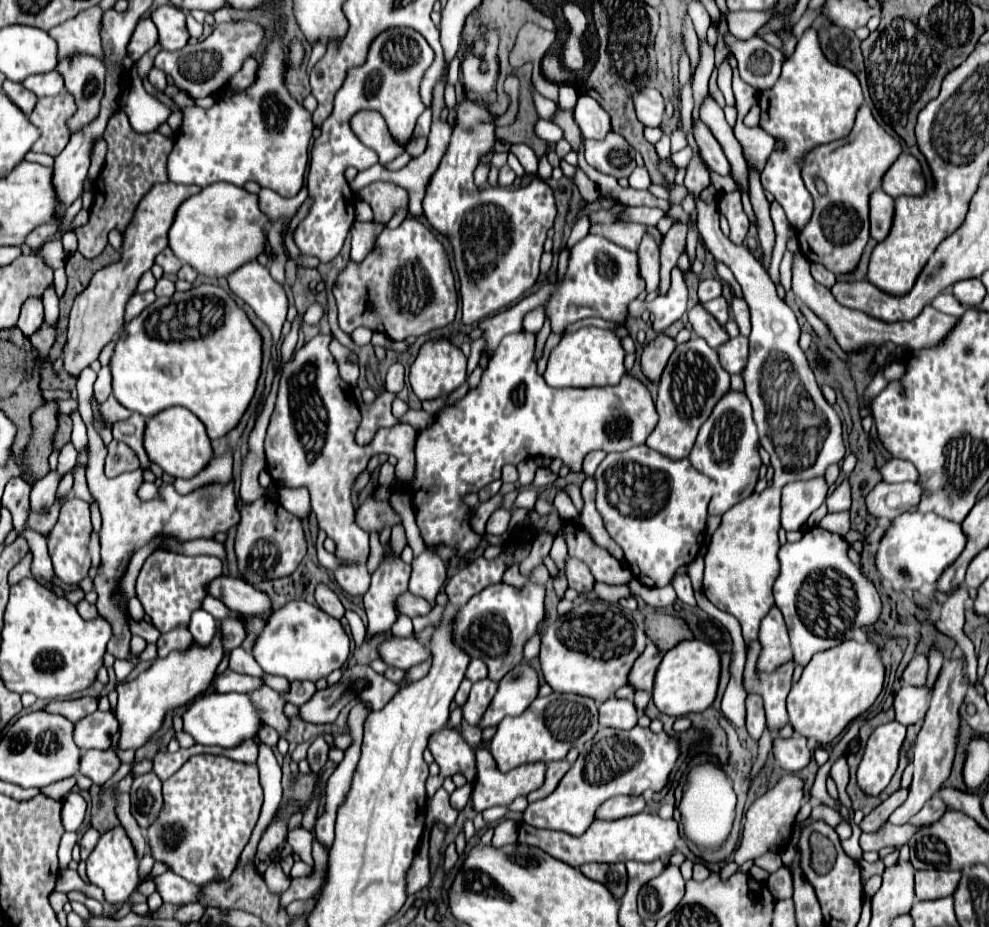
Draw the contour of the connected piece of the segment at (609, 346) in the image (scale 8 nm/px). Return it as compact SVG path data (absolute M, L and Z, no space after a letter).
M596 326L580 328L572 334L562 336L558 346L552 348L548 358L548 368L544 372L544 380L552 388L580 388L580 386L610 386L618 384L624 376L624 348L620 336L612 330L602 330Z

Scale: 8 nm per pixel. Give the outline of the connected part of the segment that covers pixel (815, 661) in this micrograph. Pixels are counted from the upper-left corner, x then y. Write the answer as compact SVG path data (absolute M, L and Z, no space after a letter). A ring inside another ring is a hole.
M846 640L840 646L834 646L826 652L820 652L818 656L814 656L808 666L804 668L800 680L796 684L792 684L792 690L788 694L788 718L790 724L794 728L796 734L806 736L806 738L814 738L820 746L826 746L828 742L832 742L854 718L858 718L860 714L864 714L872 702L876 700L876 696L880 694L884 684L884 666L880 662L878 656L878 648L874 646L874 642L856 642L856 640Z

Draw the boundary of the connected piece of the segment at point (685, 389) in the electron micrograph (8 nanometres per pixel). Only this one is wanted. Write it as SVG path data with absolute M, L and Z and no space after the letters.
M692 336L692 340L678 344L660 380L656 400L660 420L652 430L652 434L648 436L646 446L674 460L688 458L700 426L706 422L714 404L726 394L728 388L730 388L730 374L726 374L726 370L718 364L716 350L706 346L706 342L698 336Z

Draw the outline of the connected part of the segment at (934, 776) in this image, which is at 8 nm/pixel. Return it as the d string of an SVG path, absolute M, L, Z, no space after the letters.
M962 656L960 658L952 658L950 662L946 662L946 666L942 666L942 672L940 672L938 682L936 682L934 692L932 692L930 708L928 708L928 712L924 716L922 730L918 732L918 738L916 738L916 746L914 746L914 776L912 776L912 784L908 788L908 798L906 798L906 802L900 808L896 808L890 814L888 820L892 824L906 824L908 818L914 816L926 804L926 800L930 800L940 790L940 786L950 776L954 750L956 750L956 732L958 732L958 722L960 722L958 708L960 708L960 704L964 700L966 684L968 684L968 678L964 676Z

